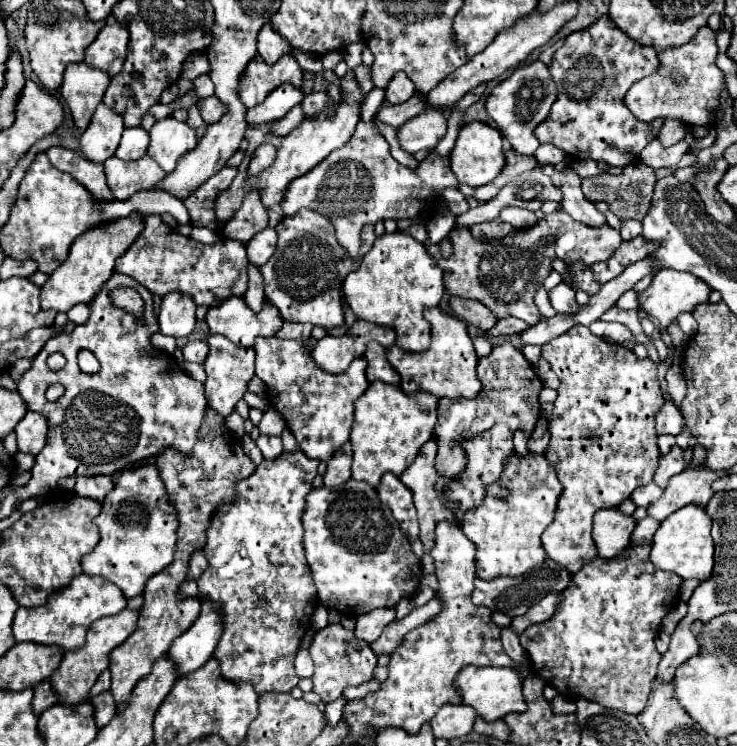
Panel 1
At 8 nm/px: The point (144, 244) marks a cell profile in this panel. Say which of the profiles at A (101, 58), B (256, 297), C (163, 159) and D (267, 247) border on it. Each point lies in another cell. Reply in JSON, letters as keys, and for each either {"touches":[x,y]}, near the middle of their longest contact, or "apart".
{"A":"apart","B":{"touches":[247,281]},"C":"apart","D":{"touches":[246,254]}}

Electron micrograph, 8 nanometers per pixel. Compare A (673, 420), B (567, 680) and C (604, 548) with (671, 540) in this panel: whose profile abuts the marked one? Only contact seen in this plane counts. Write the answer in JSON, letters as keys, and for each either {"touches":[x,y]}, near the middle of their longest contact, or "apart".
{"A":"apart","B":{"touches":[661,569]},"C":"apart"}

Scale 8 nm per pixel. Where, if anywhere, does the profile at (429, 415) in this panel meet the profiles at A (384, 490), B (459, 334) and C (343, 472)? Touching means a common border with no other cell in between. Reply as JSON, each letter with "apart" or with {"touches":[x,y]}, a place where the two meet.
{"A":{"touches":[384,474]},"B":{"touches":[418,393]},"C":{"touches":[352,458]}}

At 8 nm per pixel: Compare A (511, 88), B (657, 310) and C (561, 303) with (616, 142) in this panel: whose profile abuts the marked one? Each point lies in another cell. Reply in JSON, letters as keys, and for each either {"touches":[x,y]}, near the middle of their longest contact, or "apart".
{"A":{"touches":[549,107]},"B":"apart","C":"apart"}

